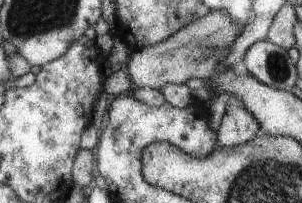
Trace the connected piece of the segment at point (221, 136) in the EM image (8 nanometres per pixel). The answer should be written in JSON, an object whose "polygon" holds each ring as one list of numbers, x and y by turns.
{"polygon":[[226,106,220,128,216,132,217,145,234,147,249,142,260,129,258,120,242,106]]}

